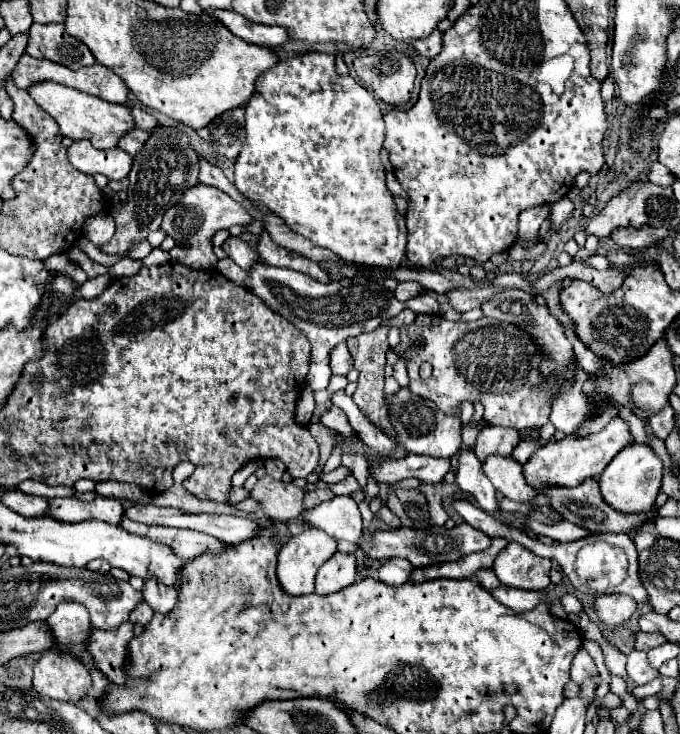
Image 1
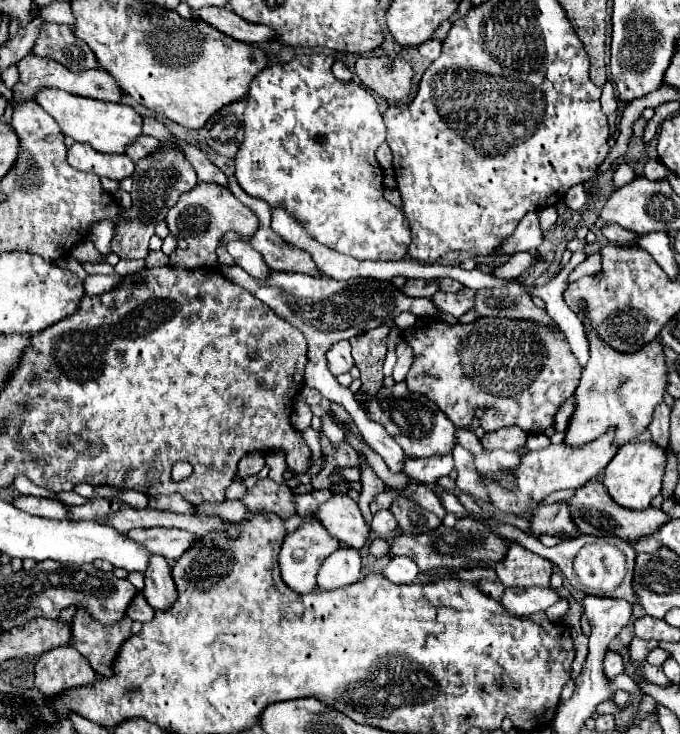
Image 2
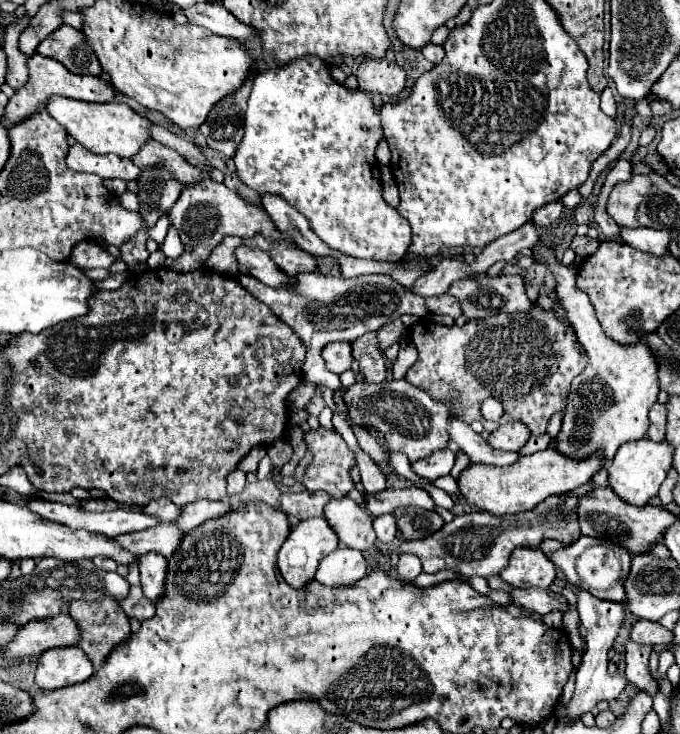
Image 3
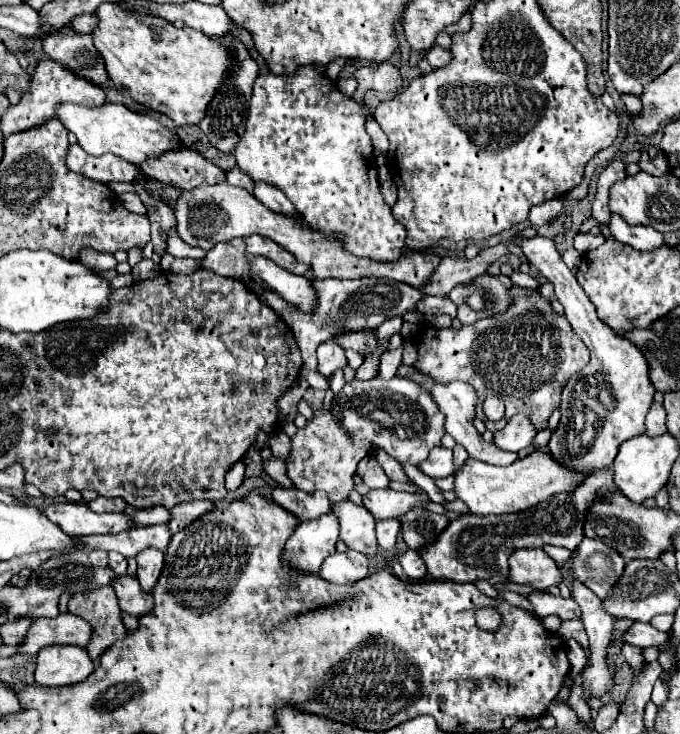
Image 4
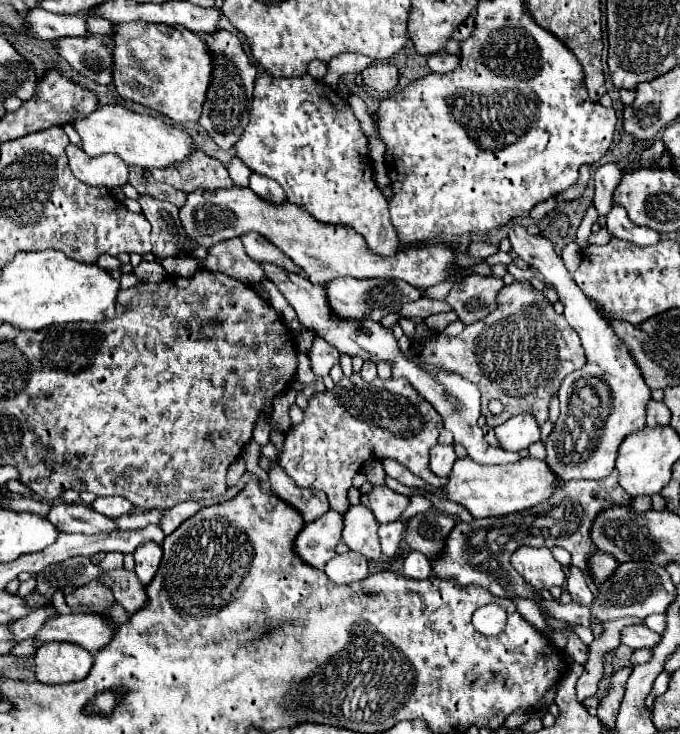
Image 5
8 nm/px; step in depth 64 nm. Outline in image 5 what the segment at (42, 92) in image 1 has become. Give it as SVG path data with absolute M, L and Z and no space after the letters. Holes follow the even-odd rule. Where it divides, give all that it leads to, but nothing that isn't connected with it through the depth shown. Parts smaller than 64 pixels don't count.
M106 104L94 110L90 116L82 118L80 122L72 124L82 138L82 150L88 156L102 156L102 154L118 154L128 166L140 168L168 168L172 164L184 162L192 152L196 152L194 138L164 118L154 118L148 114L136 114L126 110L118 104Z

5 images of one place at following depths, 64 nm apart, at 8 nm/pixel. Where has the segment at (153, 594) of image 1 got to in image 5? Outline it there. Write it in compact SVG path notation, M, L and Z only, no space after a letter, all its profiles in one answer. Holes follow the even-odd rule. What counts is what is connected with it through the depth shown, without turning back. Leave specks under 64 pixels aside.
M146 542L140 548L136 548L136 552L134 552L136 574L144 586L154 578L160 558L162 558L162 552L160 552L160 544L156 544L156 542Z

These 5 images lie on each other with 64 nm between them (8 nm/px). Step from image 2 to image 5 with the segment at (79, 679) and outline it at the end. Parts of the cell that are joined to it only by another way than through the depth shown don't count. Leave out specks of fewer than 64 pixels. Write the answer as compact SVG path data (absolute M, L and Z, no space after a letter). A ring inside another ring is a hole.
M46 642L36 650L36 680L66 684L88 676L92 654L72 642Z

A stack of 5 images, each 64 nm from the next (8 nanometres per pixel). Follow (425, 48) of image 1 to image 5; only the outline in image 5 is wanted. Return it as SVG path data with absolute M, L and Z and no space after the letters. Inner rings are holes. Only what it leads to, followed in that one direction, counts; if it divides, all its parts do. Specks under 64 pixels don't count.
M438 52L436 56L428 56L428 66L430 66L432 72L448 74L448 72L454 72L460 66L460 58L446 54L446 52Z

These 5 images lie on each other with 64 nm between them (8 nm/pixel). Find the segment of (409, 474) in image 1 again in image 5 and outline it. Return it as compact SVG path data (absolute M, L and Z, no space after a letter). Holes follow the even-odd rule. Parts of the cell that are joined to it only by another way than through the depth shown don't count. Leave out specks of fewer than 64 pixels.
M436 444L430 452L430 470L436 476L446 476L456 460L454 444Z

